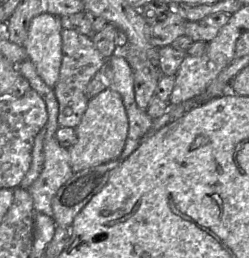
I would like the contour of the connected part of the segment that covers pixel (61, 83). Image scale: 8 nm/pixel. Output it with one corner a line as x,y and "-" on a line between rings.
62,30
62,63
59,79
54,87
58,101
58,124
76,128
80,123
89,102
86,88
94,75
104,66
106,59
96,48
91,37
75,30

